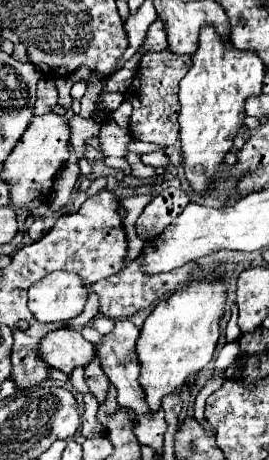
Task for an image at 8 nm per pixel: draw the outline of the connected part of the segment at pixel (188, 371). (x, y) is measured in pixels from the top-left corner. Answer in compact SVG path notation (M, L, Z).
M195 279L187 289L169 295L145 319L137 339L137 355L141 363L139 383L145 391L145 401L155 415L161 399L187 385L191 375L197 375L213 357L219 339L219 319L225 307L225 285L219 279Z

